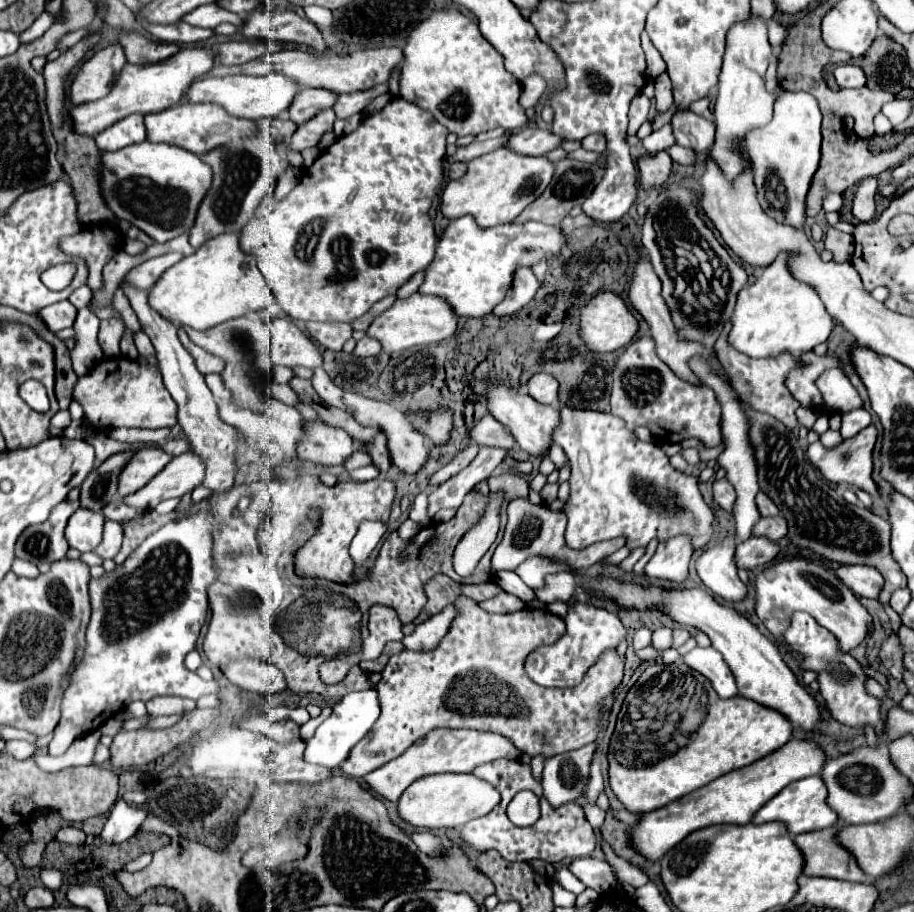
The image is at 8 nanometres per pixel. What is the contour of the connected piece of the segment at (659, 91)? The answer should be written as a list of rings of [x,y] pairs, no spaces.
[[[663,72],[655,78],[655,100],[657,100],[657,112],[665,112],[673,102],[671,80],[669,80],[667,72]]]

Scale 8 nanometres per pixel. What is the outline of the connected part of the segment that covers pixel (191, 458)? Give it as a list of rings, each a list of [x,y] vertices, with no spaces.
[[[185,452],[175,456],[153,480],[149,480],[141,490],[125,496],[125,504],[137,510],[151,510],[161,500],[179,498],[185,492],[191,492],[203,482],[205,466],[199,456]]]

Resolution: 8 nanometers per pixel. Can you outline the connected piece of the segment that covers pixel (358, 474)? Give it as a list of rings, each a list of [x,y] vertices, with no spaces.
[[[365,466],[365,468],[357,468],[353,472],[349,472],[353,480],[373,480],[375,476],[379,476],[379,470],[373,466]]]

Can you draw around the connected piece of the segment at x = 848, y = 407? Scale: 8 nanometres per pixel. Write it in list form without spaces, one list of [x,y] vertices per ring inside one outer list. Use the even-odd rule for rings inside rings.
[[[829,368],[817,378],[817,388],[823,396],[822,414],[845,414],[855,408],[861,408],[861,396],[851,386],[847,376],[839,368]]]

